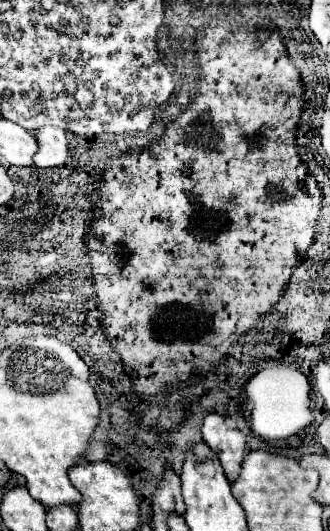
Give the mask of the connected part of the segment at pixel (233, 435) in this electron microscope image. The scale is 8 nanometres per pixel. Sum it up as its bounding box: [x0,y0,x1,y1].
[201,413,245,479]

